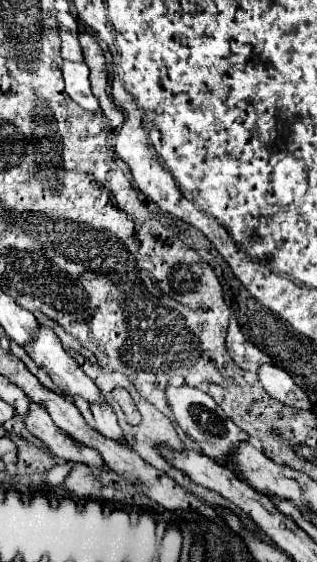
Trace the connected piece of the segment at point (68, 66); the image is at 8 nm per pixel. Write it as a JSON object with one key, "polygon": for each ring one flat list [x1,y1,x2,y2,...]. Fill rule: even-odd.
{"polygon":[[63,62,63,80,65,80,65,90,75,100,81,108,85,110,97,110,99,102,91,92,89,86,89,68,87,64,75,64,75,62]]}

